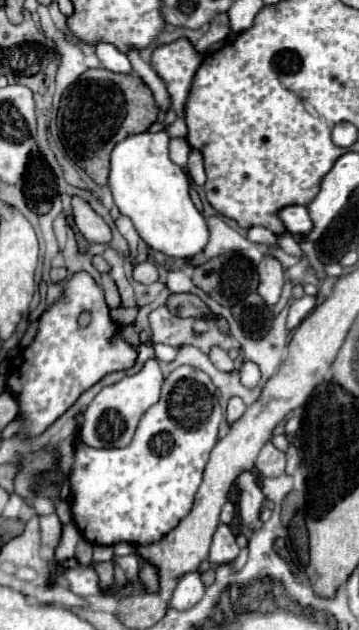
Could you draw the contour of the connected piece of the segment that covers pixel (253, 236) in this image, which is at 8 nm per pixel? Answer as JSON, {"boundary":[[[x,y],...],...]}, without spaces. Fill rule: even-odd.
{"boundary":[[[252,225],[250,229],[246,229],[246,237],[254,243],[268,243],[268,245],[276,245],[276,235],[270,233],[270,229],[262,227],[262,225]]]}

